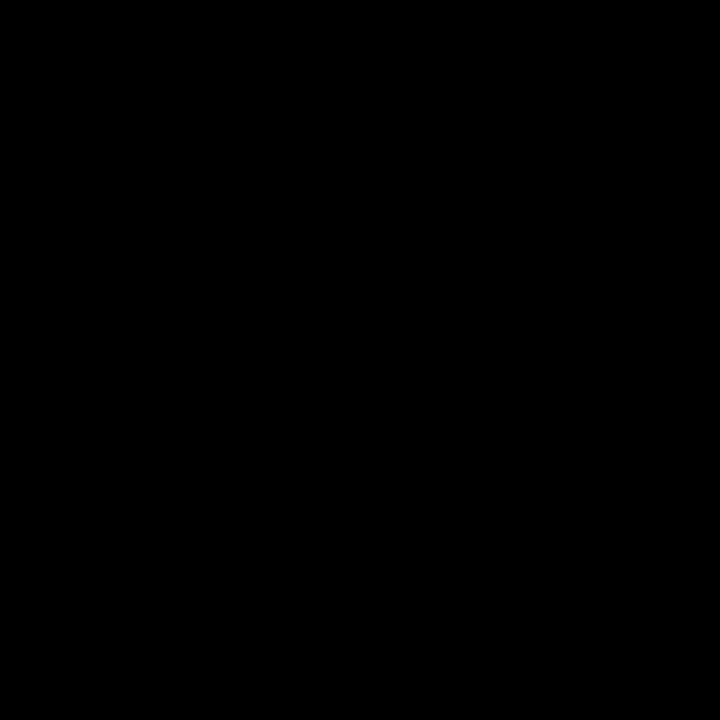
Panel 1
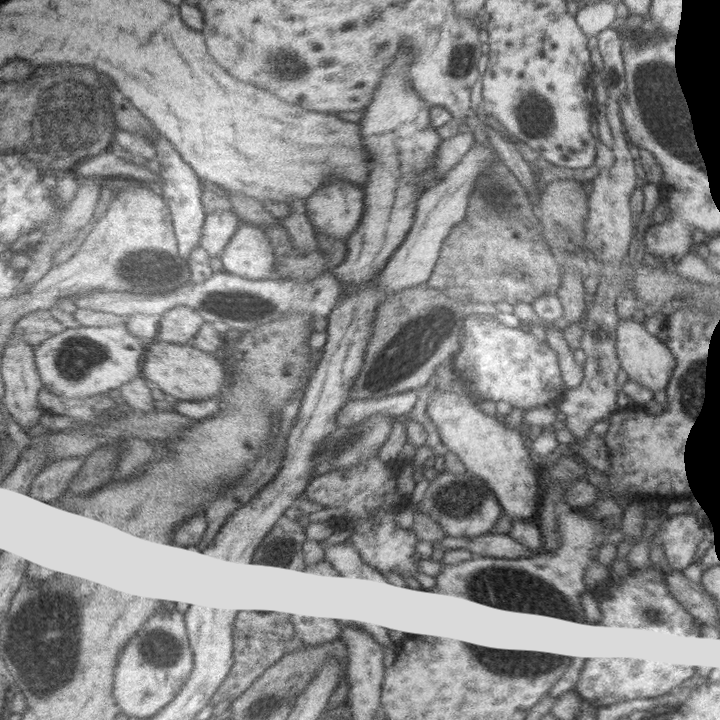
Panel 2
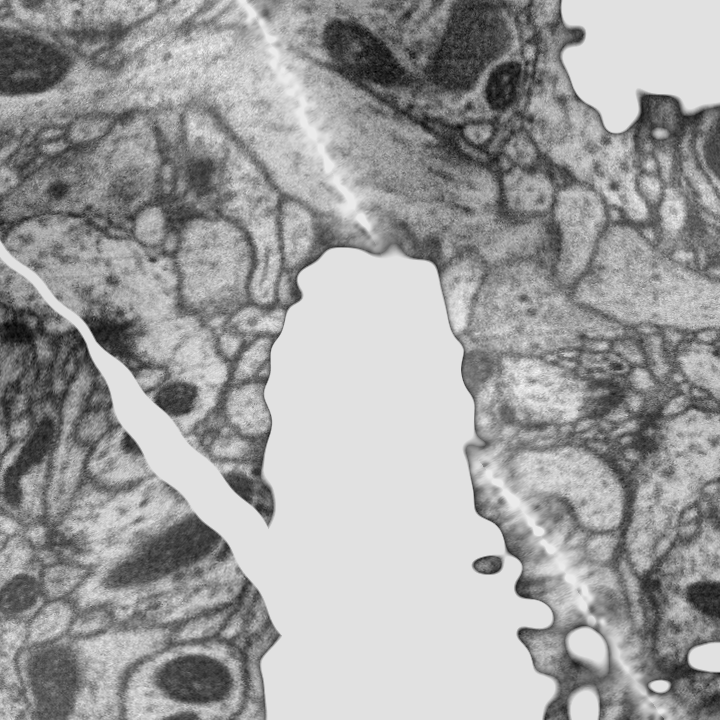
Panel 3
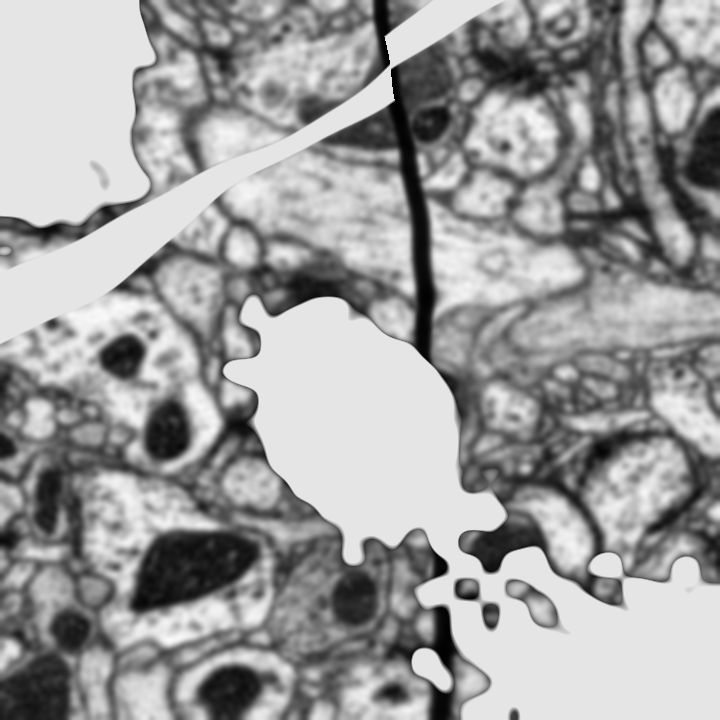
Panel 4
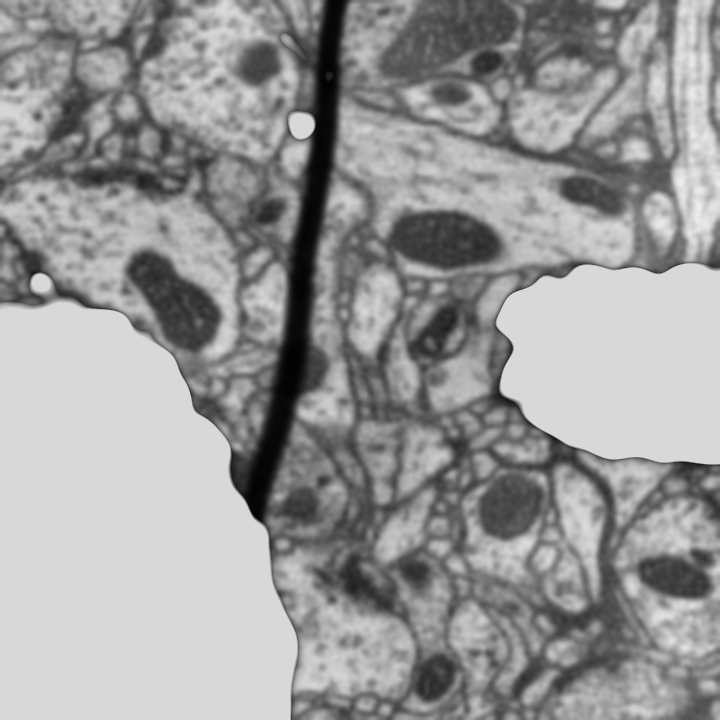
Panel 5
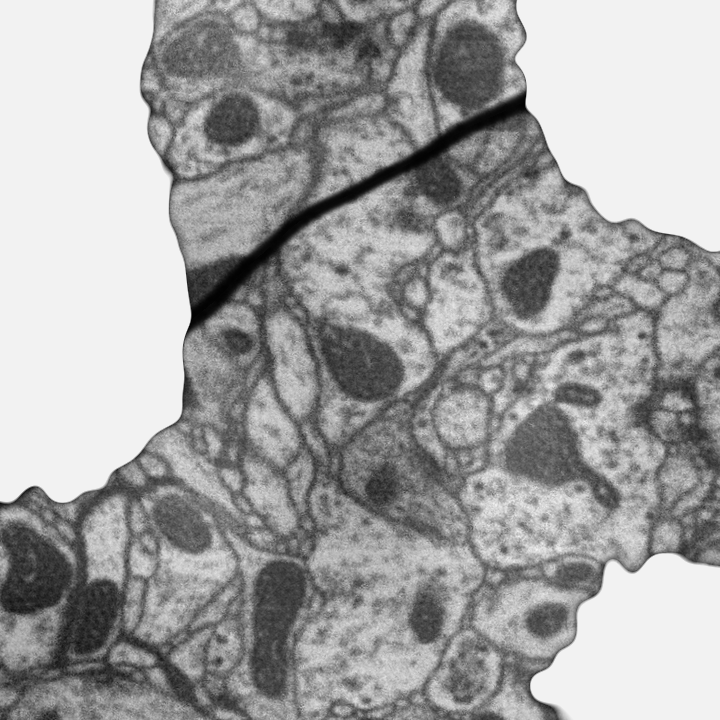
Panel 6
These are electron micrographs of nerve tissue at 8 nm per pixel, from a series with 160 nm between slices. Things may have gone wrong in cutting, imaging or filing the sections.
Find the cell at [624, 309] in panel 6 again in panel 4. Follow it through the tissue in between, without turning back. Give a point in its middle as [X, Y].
[91, 434]

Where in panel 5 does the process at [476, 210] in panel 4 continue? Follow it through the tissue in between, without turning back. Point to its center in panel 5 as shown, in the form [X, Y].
[543, 122]

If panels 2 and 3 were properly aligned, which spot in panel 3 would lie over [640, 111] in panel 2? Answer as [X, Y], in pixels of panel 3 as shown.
[697, 143]

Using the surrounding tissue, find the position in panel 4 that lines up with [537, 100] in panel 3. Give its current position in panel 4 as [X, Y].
[470, 137]

